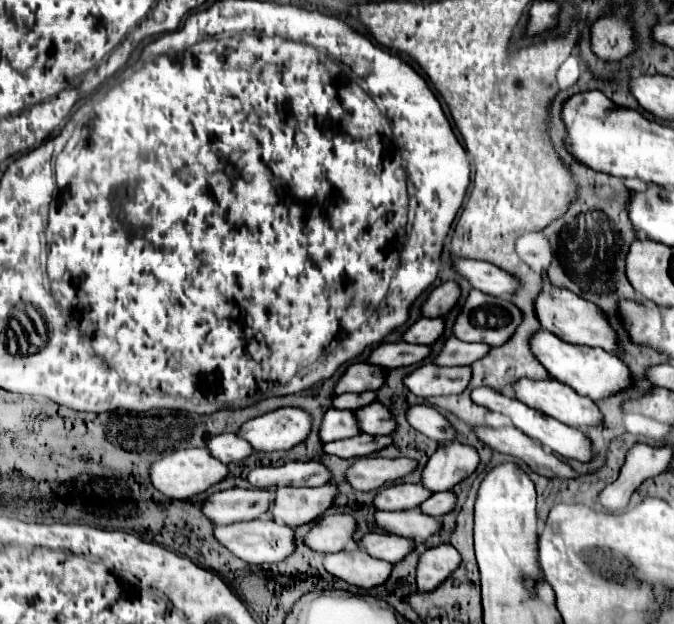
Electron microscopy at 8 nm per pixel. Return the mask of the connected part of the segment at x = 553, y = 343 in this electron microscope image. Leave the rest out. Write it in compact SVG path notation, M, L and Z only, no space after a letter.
M546 329L538 331L532 337L530 345L532 345L532 351L538 357L538 361L548 369L548 373L554 379L570 385L576 393L580 393L584 397L590 397L594 401L602 401L606 397L618 395L620 391L630 389L634 385L634 377L632 377L630 367L618 355L608 353L604 349L564 343L562 339L558 339L556 335L548 333Z

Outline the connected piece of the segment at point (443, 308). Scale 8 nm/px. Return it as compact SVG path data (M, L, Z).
M454 281L442 283L428 295L428 299L422 307L422 315L424 317L442 317L442 315L450 313L458 305L460 293L462 293L462 289L458 283L454 283Z

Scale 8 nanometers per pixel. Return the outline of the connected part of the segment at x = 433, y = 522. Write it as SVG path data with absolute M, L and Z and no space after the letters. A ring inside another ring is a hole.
M420 509L398 511L398 513L396 511L394 513L378 511L376 513L376 523L392 535L412 537L412 539L420 539L420 541L426 541L428 537L432 537L434 533L438 533L442 529L440 519L428 517Z

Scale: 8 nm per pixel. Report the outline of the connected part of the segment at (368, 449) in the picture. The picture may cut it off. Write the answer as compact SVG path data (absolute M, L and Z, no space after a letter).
M356 435L352 439L342 439L342 441L332 441L324 445L324 451L328 455L336 455L336 457L368 457L380 449L386 449L394 443L392 437L372 437L372 435Z

